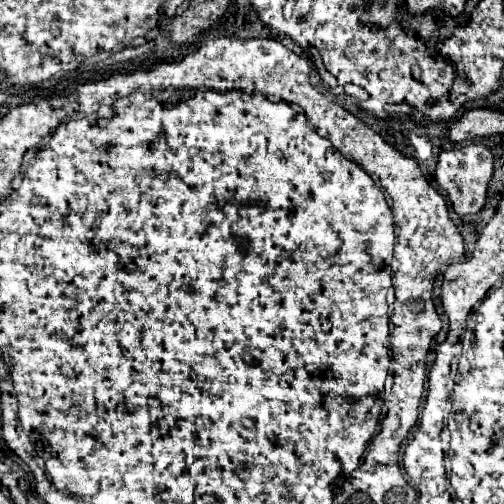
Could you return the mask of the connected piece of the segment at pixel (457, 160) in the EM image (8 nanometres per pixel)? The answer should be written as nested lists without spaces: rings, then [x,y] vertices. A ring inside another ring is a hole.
[[[468,144],[456,150],[440,152],[438,156],[438,166],[436,166],[436,182],[438,186],[448,194],[452,208],[456,214],[476,214],[482,210],[484,200],[486,200],[486,188],[494,172],[494,160],[488,148]]]

